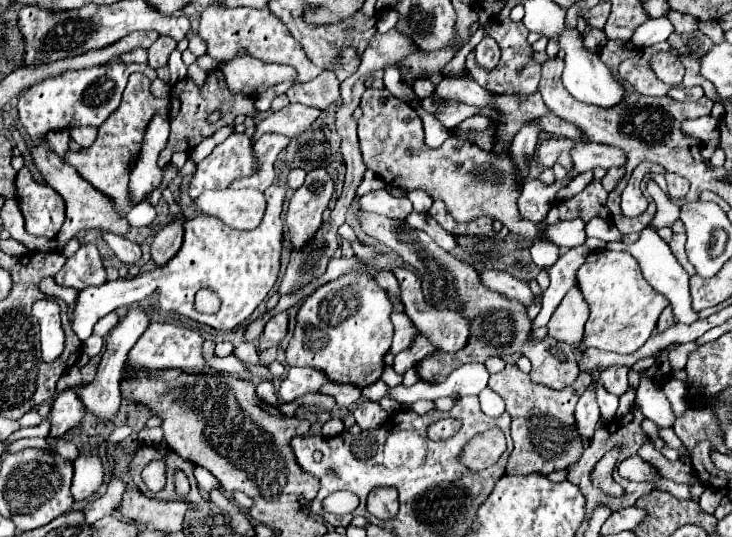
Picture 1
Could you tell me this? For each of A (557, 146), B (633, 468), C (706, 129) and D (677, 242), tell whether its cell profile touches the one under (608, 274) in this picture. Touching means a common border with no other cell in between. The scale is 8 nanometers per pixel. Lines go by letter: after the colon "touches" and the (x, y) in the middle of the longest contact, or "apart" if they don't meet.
A: apart
B: apart
C: apart
D: apart

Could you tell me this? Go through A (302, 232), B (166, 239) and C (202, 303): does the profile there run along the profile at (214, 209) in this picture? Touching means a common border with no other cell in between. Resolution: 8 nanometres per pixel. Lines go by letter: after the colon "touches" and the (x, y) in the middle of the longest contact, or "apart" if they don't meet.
A: apart
B: apart
C: apart

